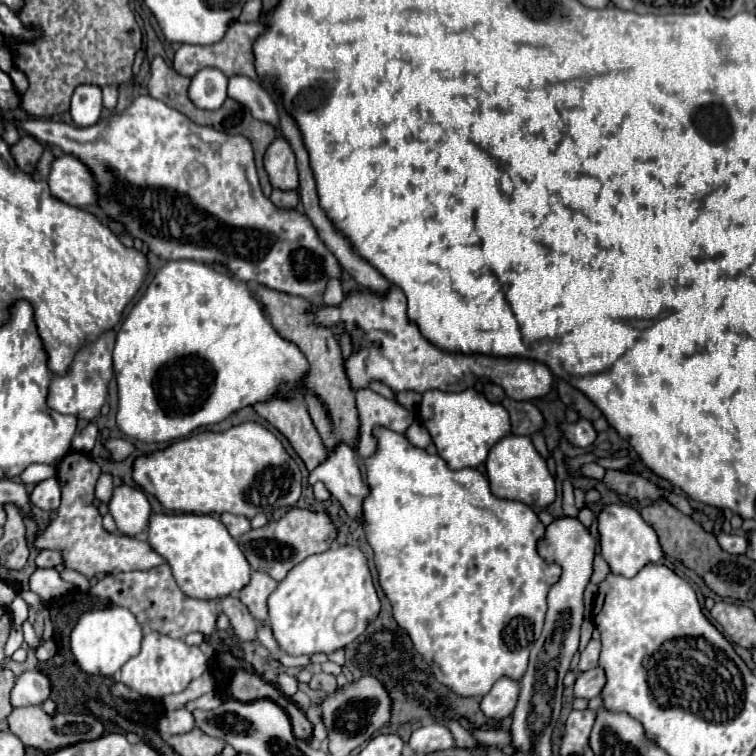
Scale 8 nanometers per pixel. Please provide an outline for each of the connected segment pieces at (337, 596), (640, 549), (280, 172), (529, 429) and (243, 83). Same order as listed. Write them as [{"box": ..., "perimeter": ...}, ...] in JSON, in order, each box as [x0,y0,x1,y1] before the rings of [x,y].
[{"box":[268,545,380,655],"perimeter":[[[344,545],[310,555],[298,563],[268,597],[270,627],[280,649],[288,655],[334,653],[352,643],[380,613],[380,599],[372,583],[368,561],[358,547]]]},{"box":[598,505,664,577],"perimeter":[[[606,505],[598,515],[598,535],[600,535],[600,555],[610,565],[614,575],[634,577],[648,563],[656,563],[664,557],[658,543],[656,531],[640,517],[640,513],[626,505]]]},{"box":[264,135,298,189],"perimeter":[[[278,135],[264,157],[264,167],[270,175],[270,183],[276,189],[296,189],[298,187],[298,167],[296,167],[296,155],[290,147],[290,143]]]},{"box":[502,397,544,435],"perimeter":[[[506,397],[502,401],[502,405],[510,413],[512,433],[516,433],[516,435],[532,435],[532,433],[540,431],[544,419],[542,419],[542,413],[530,401],[516,401],[516,399]]]},{"box":[228,75,278,129],"perimeter":[[[232,75],[228,79],[228,97],[234,101],[240,101],[244,107],[250,109],[250,113],[260,119],[276,125],[278,129],[278,113],[272,97],[268,95],[266,87],[262,87],[258,81],[246,77],[246,75]]]}]

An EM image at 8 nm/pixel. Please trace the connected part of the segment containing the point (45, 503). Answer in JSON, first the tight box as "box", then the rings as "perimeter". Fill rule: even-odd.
{"box":[30,477,60,511],"perimeter":[[[52,477],[52,479],[46,479],[46,481],[40,481],[36,483],[34,491],[30,493],[30,501],[44,509],[44,511],[54,511],[58,505],[60,505],[60,487],[58,487],[58,479]]]}

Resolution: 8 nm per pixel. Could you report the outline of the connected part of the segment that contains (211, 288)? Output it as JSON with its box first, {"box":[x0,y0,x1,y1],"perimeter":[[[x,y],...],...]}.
{"box":[114,261,308,443],"perimeter":[[[168,261],[152,279],[152,283],[148,285],[146,293],[140,297],[140,301],[132,307],[128,319],[122,323],[118,335],[116,335],[116,345],[114,345],[114,371],[116,371],[116,381],[118,381],[118,429],[122,433],[126,433],[128,437],[134,437],[138,441],[144,443],[166,443],[166,441],[176,441],[182,439],[186,435],[190,435],[192,431],[196,431],[198,427],[206,427],[212,423],[220,423],[224,421],[228,415],[232,415],[234,411],[246,407],[246,405],[254,405],[256,401],[266,401],[270,397],[294,397],[300,395],[300,391],[296,389],[298,381],[302,379],[302,375],[306,373],[308,363],[304,359],[304,355],[300,353],[300,349],[296,349],[296,345],[292,345],[290,341],[284,341],[270,325],[270,321],[264,317],[260,303],[252,297],[248,285],[244,281],[232,279],[228,275],[222,275],[218,271],[214,271],[210,265],[200,263],[200,261]]]}

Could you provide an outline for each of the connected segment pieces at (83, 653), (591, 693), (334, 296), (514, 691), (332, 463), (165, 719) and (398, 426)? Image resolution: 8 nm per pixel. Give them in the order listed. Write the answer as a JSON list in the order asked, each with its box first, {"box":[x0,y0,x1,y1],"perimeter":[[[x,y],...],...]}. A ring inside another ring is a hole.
[{"box":[70,607,142,677],"perimeter":[[[110,607],[100,611],[84,613],[70,635],[70,647],[76,657],[76,663],[82,671],[90,675],[106,675],[112,677],[120,667],[140,653],[142,643],[142,627],[136,617],[124,607]]]},{"box":[574,667,606,699],"perimeter":[[[600,667],[578,673],[576,683],[574,683],[574,695],[582,697],[582,699],[592,699],[600,693],[600,689],[604,687],[604,681],[606,681],[606,677]]]},{"box":[322,277,344,305],"perimeter":[[[332,277],[328,281],[328,285],[326,285],[326,291],[322,295],[322,301],[326,305],[338,305],[342,301],[342,297],[344,297],[344,291],[340,287],[340,281],[338,281],[338,277]]]},{"box":[480,677,520,721],"perimeter":[[[502,677],[500,681],[494,683],[490,693],[480,701],[482,713],[492,719],[492,721],[502,721],[512,715],[512,709],[516,707],[518,701],[518,691],[520,683]]]},{"box":[308,445,370,521],"perimeter":[[[338,445],[330,451],[328,461],[309,474],[308,483],[313,486],[316,481],[322,481],[328,487],[332,497],[340,501],[352,521],[364,521],[362,499],[368,497],[370,489],[360,475],[358,457],[352,449],[348,449],[348,445]]]},{"box":[158,709,194,739],"perimeter":[[[188,709],[166,711],[158,723],[158,733],[164,739],[170,735],[176,735],[176,733],[186,733],[190,729],[194,729],[194,717]]]},{"box":[356,389,414,459],"perimeter":[[[372,389],[358,391],[356,405],[360,411],[360,437],[356,451],[364,459],[372,457],[378,449],[378,441],[374,437],[376,427],[386,427],[396,433],[406,433],[406,429],[414,421],[408,409],[374,393]]]}]

